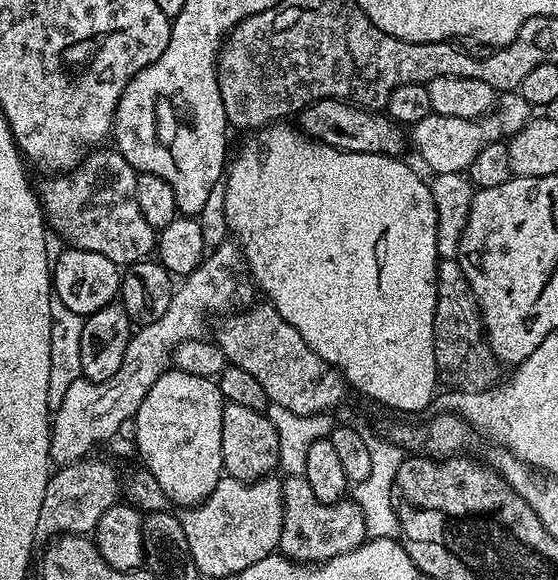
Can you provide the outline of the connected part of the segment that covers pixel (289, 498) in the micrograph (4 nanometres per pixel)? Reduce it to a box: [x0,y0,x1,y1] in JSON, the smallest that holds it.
[278,474,368,564]

